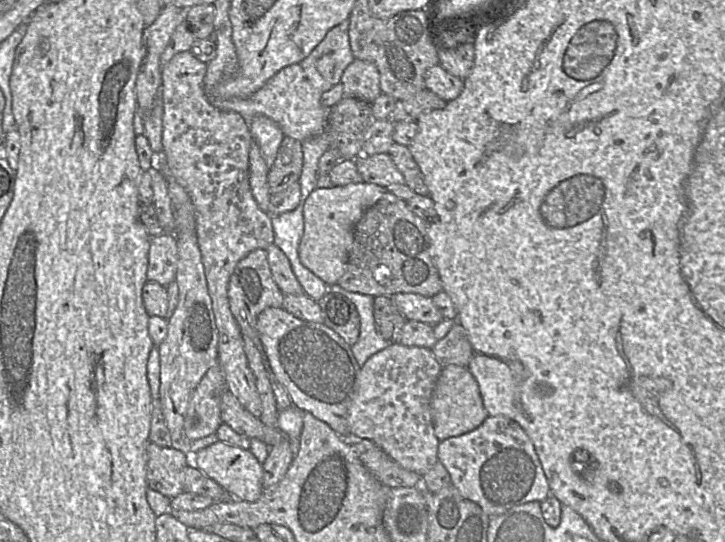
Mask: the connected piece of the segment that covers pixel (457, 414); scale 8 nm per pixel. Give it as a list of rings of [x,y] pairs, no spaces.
[[[448,365],[442,368],[432,392],[430,409],[434,433],[440,441],[470,432],[488,417],[479,385],[467,366]]]

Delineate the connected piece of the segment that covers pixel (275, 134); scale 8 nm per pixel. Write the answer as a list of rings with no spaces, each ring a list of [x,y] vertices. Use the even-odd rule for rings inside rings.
[[[266,116],[253,117],[249,121],[249,128],[268,169],[271,168],[285,137],[283,131],[277,123]]]

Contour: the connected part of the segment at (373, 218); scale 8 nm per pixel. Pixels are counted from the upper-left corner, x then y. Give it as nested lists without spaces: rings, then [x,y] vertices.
[[[386,191],[356,223],[346,270],[337,285],[345,291],[374,297],[397,293],[414,293],[425,297],[438,294],[443,285],[431,258],[428,227],[428,220],[415,215],[405,200]]]

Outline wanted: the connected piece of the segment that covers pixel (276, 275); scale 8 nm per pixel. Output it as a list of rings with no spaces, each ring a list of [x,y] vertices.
[[[271,244],[266,251],[272,277],[281,291],[284,294],[303,295],[304,290],[284,252],[274,244]]]

